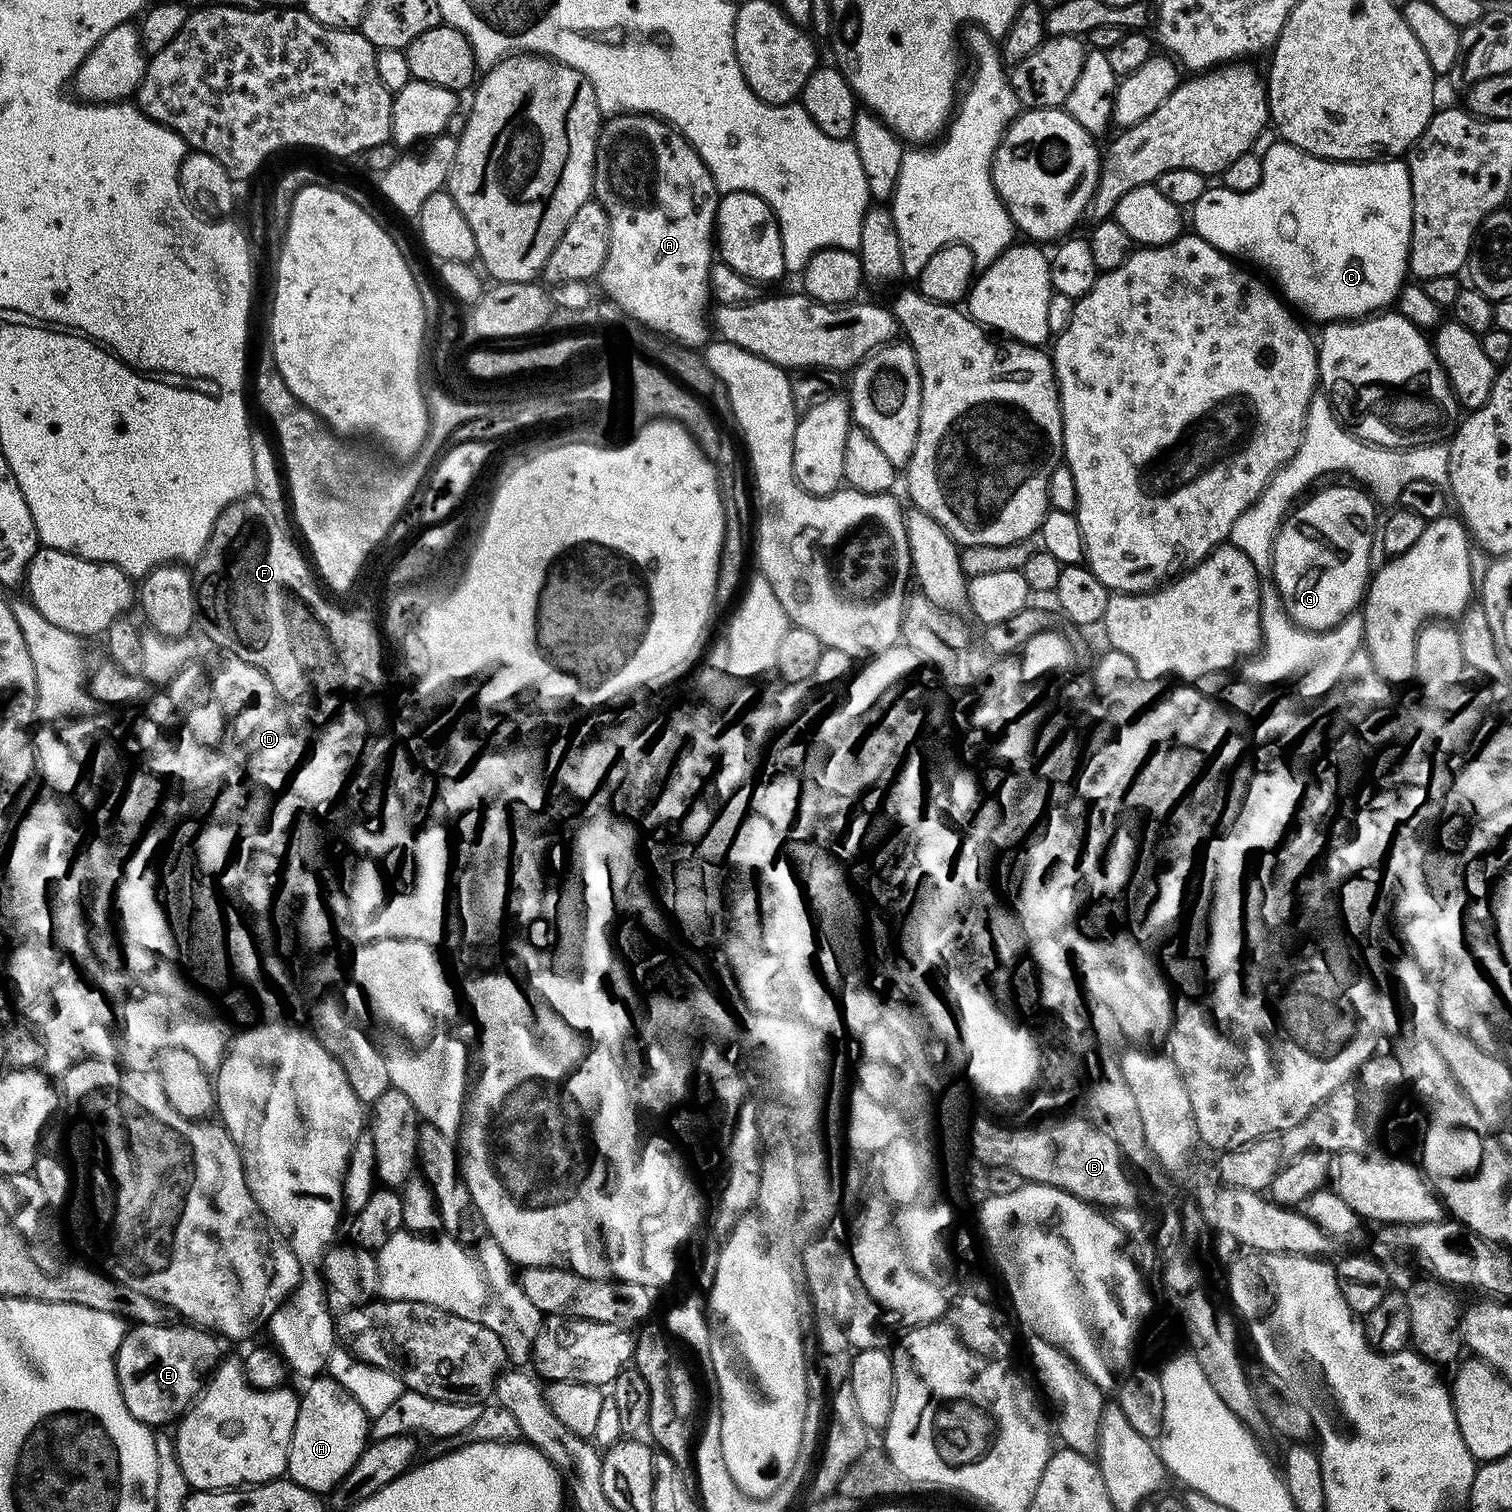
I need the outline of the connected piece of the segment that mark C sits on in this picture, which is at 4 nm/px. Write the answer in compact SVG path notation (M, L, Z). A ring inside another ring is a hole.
M1279 143L1270 145L1265 152L1262 152L1264 161L1262 182L1254 190L1235 192L1223 186L1205 187L1202 198L1198 198L1198 202L1191 205L1190 208L1190 224L1191 227L1192 224L1196 227L1193 228L1195 235L1201 236L1203 240L1210 242L1210 246L1226 253L1227 256L1239 258L1241 261L1253 260L1258 267L1265 268L1272 275L1273 281L1271 280L1271 283L1278 289L1279 295L1301 317L1309 316L1312 320L1320 320L1319 322L1343 322L1371 316L1387 309L1395 301L1396 295L1404 287L1406 277L1409 275L1408 252L1412 249L1412 201L1409 199L1410 174L1407 163L1400 158L1373 160L1371 162L1321 160L1319 156L1311 156L1309 152L1304 152L1290 143Z

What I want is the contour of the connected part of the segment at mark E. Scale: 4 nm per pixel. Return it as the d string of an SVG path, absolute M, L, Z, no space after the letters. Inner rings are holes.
M176 1323L129 1327L116 1350L114 1373L120 1401L133 1418L149 1426L171 1425L195 1399L221 1359L221 1341L213 1333L199 1326Z

